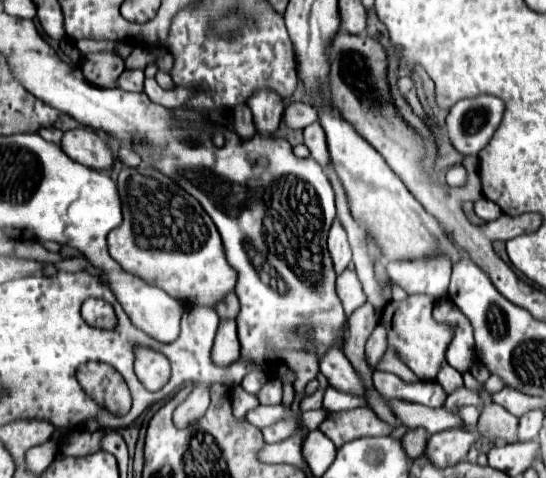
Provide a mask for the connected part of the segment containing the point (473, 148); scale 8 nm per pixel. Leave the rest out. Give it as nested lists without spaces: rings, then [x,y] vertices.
[[[467,98],[459,100],[447,114],[447,136],[463,156],[475,156],[495,134],[503,118],[503,100]]]

